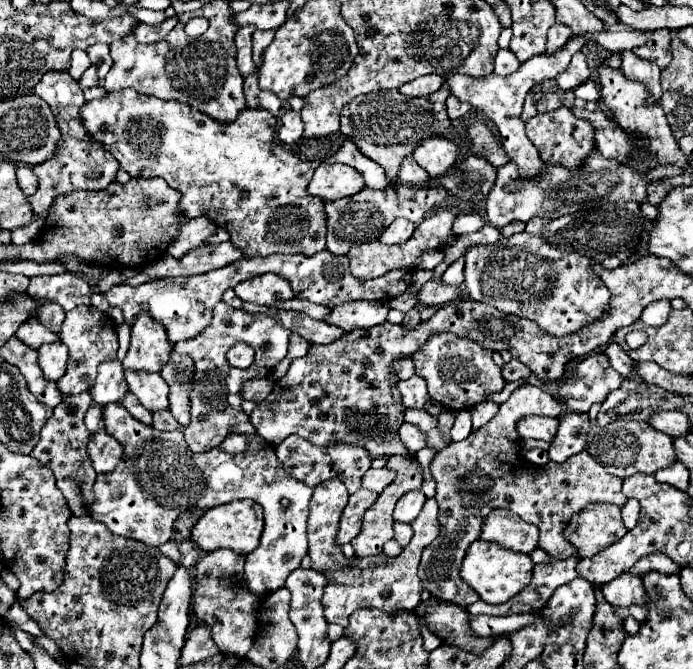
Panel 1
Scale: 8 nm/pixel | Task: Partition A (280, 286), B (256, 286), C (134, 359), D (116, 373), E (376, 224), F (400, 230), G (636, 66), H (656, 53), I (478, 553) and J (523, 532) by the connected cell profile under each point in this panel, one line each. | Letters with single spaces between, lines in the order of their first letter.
A B
C
D
E
F
G
H
I
J

